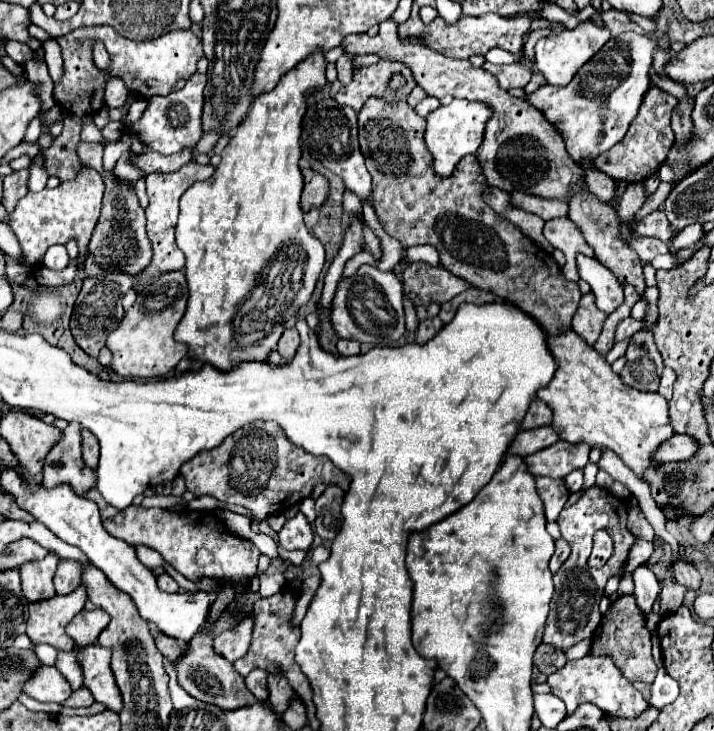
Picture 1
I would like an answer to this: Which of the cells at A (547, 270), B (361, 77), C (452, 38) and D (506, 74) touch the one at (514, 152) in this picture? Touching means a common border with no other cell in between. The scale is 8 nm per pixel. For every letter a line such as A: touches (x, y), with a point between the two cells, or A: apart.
A: touches (481, 169)
B: touches (403, 64)
C: touches (443, 54)
D: touches (495, 78)

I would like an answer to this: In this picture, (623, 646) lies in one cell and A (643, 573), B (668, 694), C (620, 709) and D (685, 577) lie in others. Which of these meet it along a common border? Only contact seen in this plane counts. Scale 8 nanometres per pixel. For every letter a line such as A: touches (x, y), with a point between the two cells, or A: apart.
A: touches (637, 605)
B: touches (655, 676)
C: touches (614, 664)
D: apart

